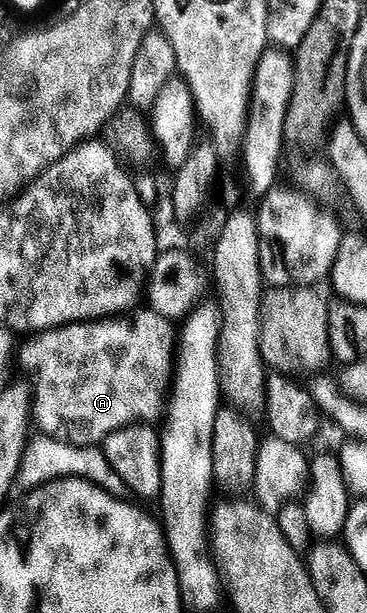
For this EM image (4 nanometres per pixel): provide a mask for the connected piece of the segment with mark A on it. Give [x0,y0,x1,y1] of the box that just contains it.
[17,310,177,450]

